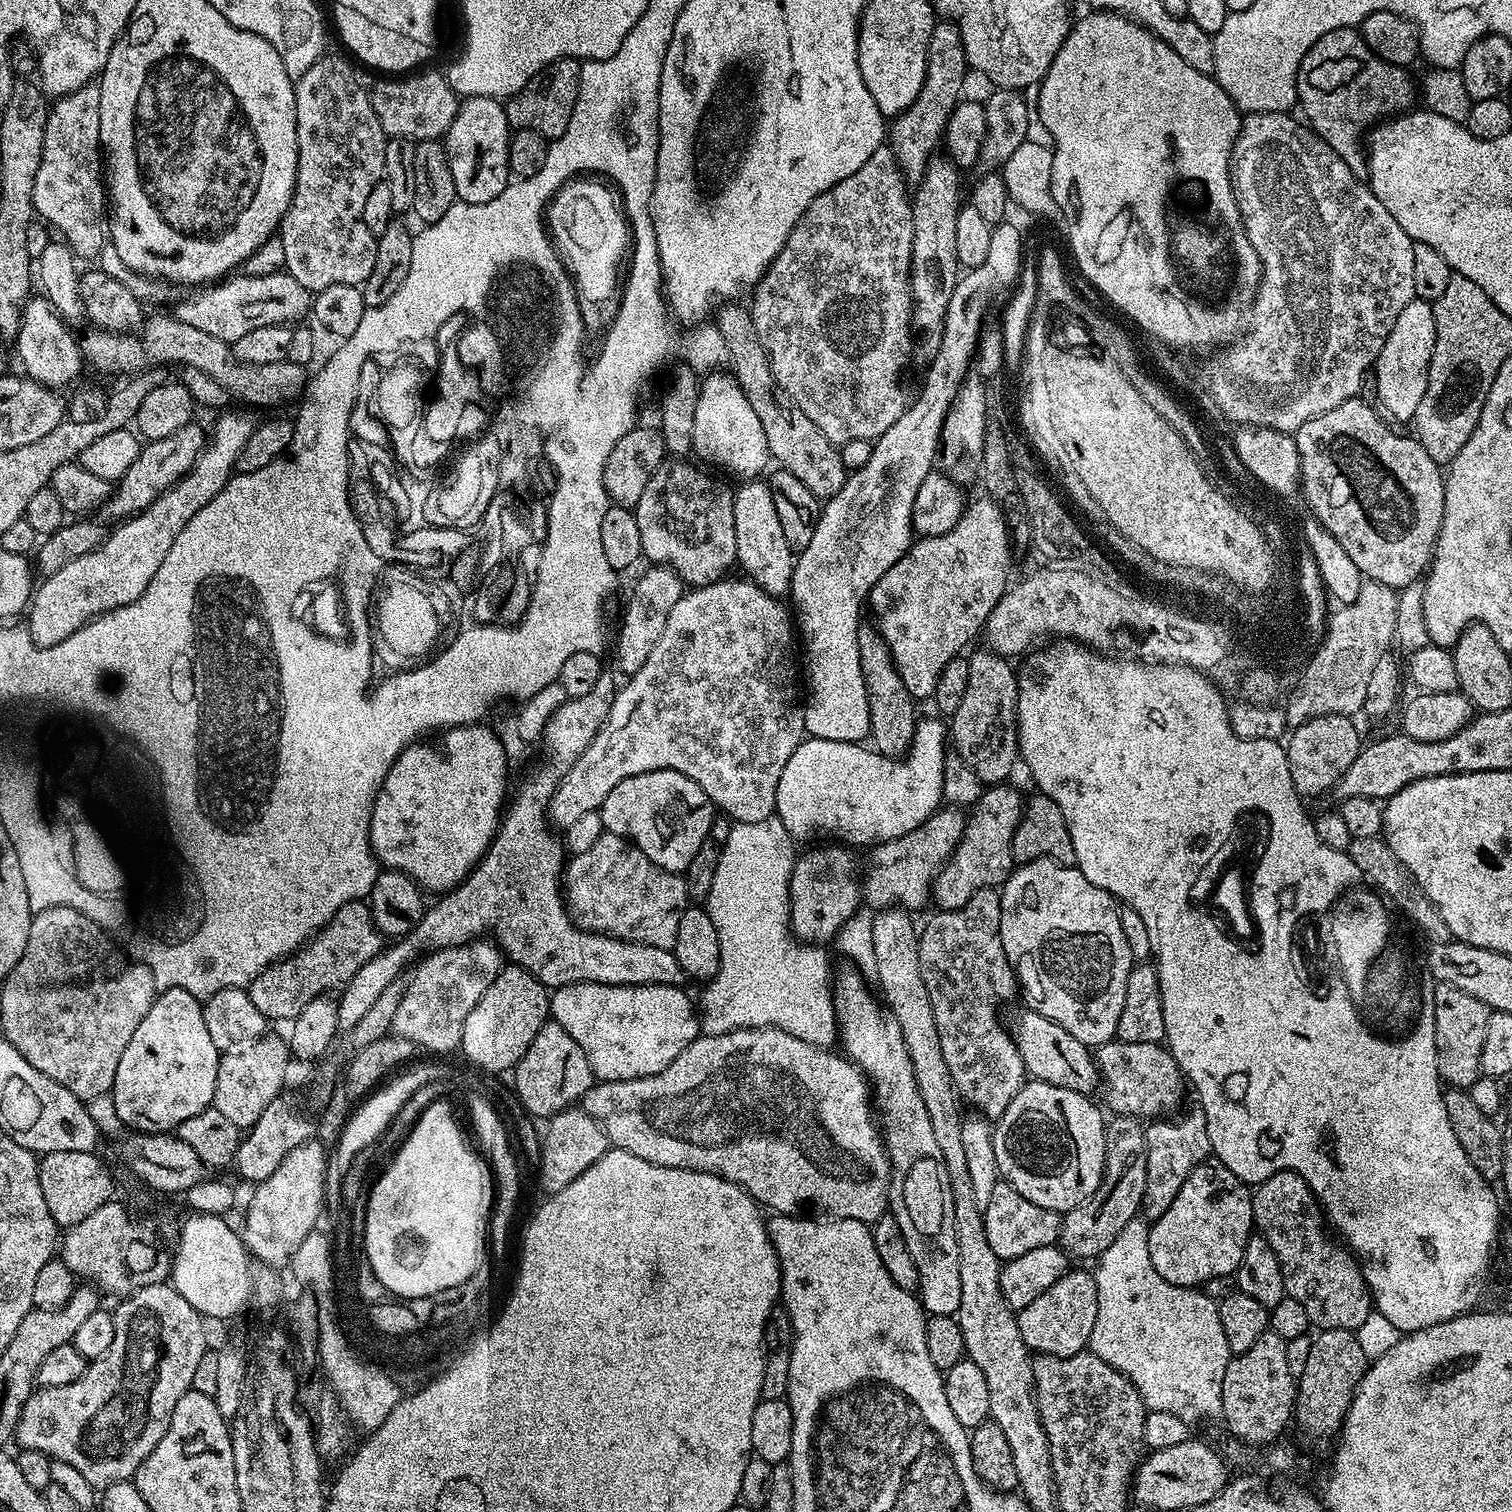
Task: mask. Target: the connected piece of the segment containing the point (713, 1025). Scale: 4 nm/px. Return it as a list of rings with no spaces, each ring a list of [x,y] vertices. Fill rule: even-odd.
[[[778,818],[762,822],[736,822],[730,830],[730,838],[726,838],[726,846],[718,858],[718,870],[714,870],[714,882],[710,886],[710,894],[706,907],[710,914],[710,922],[714,922],[714,930],[718,930],[718,946],[720,947],[720,972],[703,985],[704,993],[698,996],[698,1019],[703,1035],[717,1036],[743,1028],[777,1028],[786,1034],[794,1034],[794,1038],[802,1038],[802,1042],[810,1042],[810,1046],[831,1049],[838,1040],[835,1006],[832,1003],[834,969],[828,965],[828,956],[823,947],[801,942],[792,931],[792,900],[790,899],[790,878],[794,863],[794,841],[789,836],[786,826]]]

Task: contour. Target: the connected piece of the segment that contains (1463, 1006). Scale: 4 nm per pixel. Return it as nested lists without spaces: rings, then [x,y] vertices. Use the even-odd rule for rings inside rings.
[[[1436,984],[1433,987],[1430,1003],[1434,1006],[1434,1042],[1436,1043],[1436,1061],[1438,1074],[1445,1085],[1453,1088],[1468,1089],[1482,1073],[1482,1046],[1486,1038],[1486,1022],[1489,1009],[1478,998],[1470,998],[1454,986]]]

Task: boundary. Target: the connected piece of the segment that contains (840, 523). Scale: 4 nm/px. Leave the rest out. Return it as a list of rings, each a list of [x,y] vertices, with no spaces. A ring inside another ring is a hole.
[[[1010,220],[1001,221],[993,227],[989,253],[986,254],[985,261],[961,275],[951,292],[950,302],[947,303],[947,314],[944,316],[942,342],[939,344],[939,350],[929,361],[930,368],[918,398],[913,399],[907,411],[886,430],[886,433],[873,441],[870,459],[866,465],[851,471],[842,489],[838,490],[838,494],[823,503],[809,545],[799,549],[795,557],[792,565],[790,601],[792,600],[794,620],[798,625],[798,636],[802,641],[802,656],[803,659],[804,656],[808,659],[804,731],[811,739],[859,743],[871,735],[869,698],[866,696],[857,640],[857,630],[862,623],[860,612],[862,606],[865,607],[867,596],[877,584],[878,578],[894,562],[900,561],[914,542],[912,531],[914,498],[920,493],[922,482],[934,470],[935,460],[937,463],[943,441],[945,419],[971,371],[970,364],[977,355],[988,302],[1002,290],[1011,289],[1020,277],[1023,235],[1023,231],[1010,223]]]

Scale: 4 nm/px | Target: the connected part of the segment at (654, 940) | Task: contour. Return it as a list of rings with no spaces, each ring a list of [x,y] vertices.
[[[605,832],[590,846],[590,850],[577,852],[566,866],[566,879],[562,884],[569,912],[581,928],[599,932],[605,936],[617,936],[620,940],[635,940],[638,944],[649,944],[669,950],[675,949],[678,938],[678,922],[690,906],[688,881],[683,875],[667,872],[646,858],[642,850],[631,840]]]

